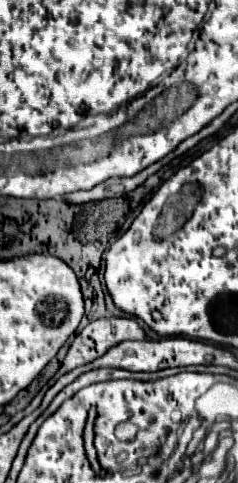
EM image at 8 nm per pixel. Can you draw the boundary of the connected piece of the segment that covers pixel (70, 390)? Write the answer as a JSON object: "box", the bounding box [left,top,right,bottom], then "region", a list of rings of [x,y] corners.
{"box":[50,370,138,412],"region":[[[90,370],[82,376],[78,376],[72,384],[68,384],[50,404],[50,412],[54,412],[66,398],[74,396],[80,388],[84,386],[90,386],[94,382],[104,382],[104,380],[126,380],[126,378],[138,378],[138,374],[132,374],[132,372],[126,372],[126,370]]]}

